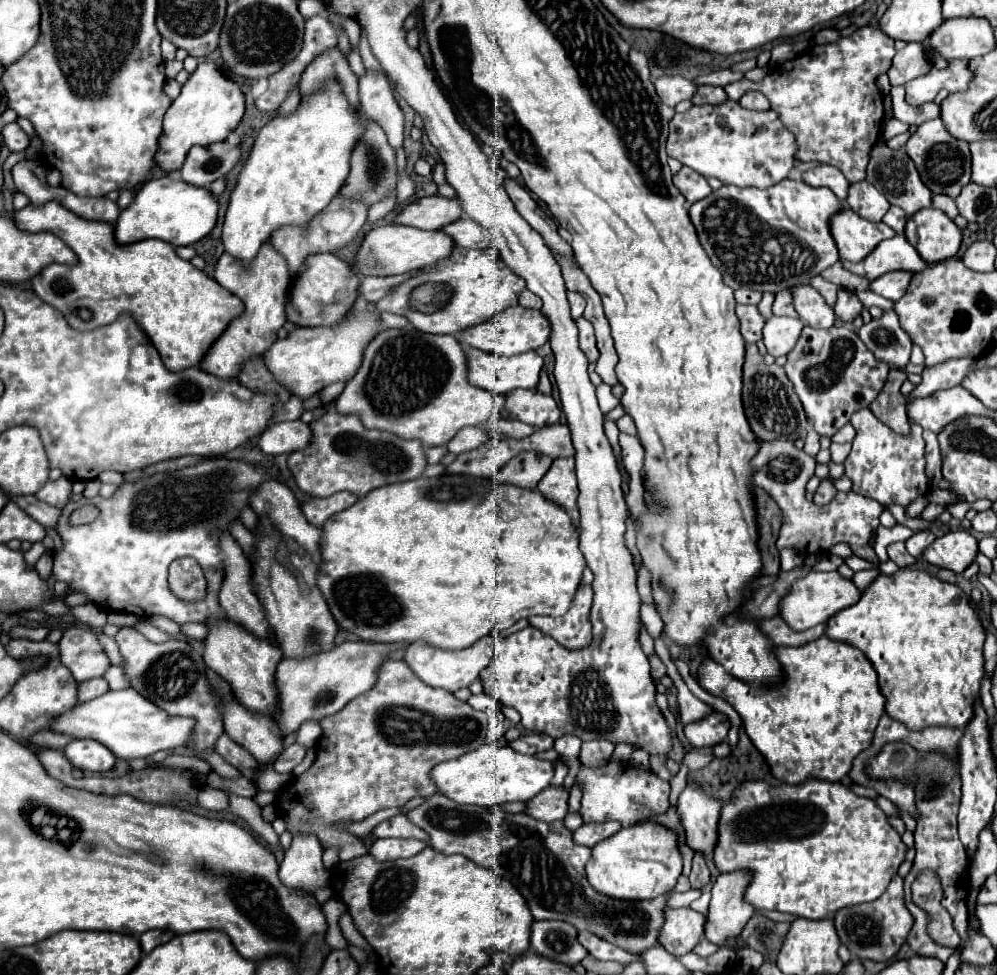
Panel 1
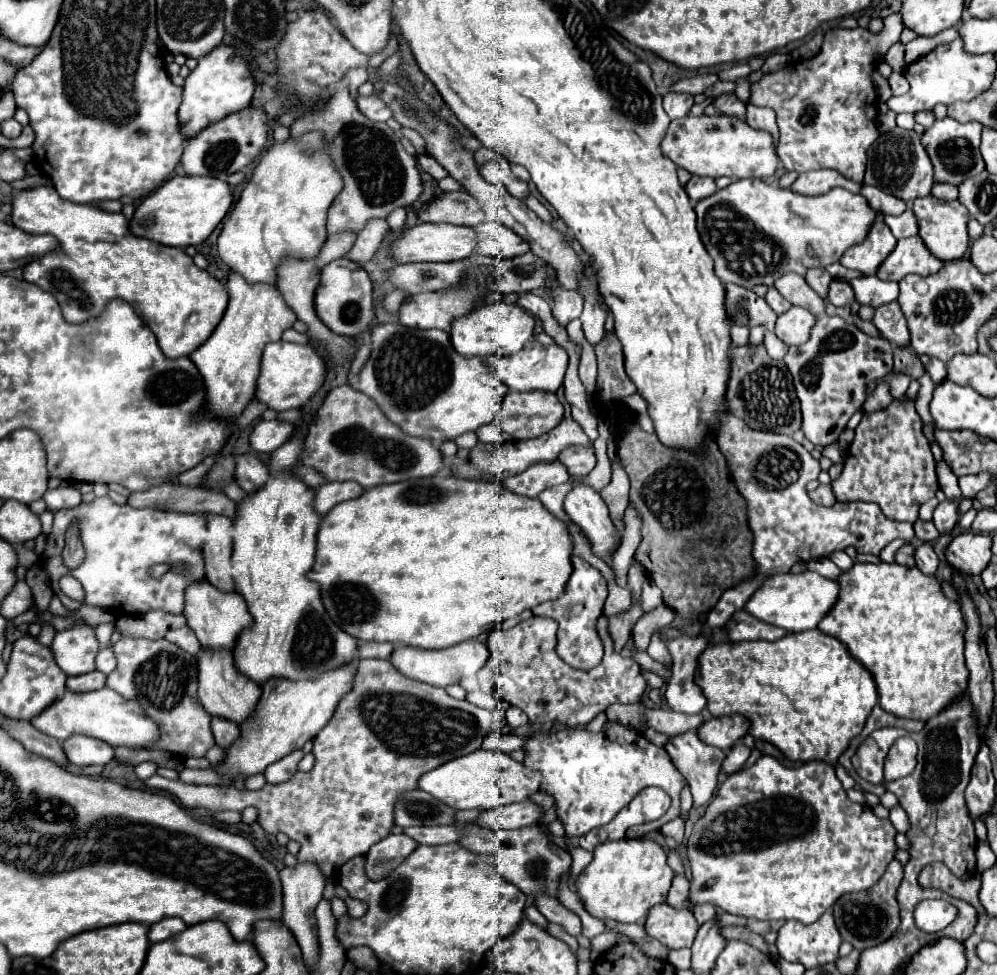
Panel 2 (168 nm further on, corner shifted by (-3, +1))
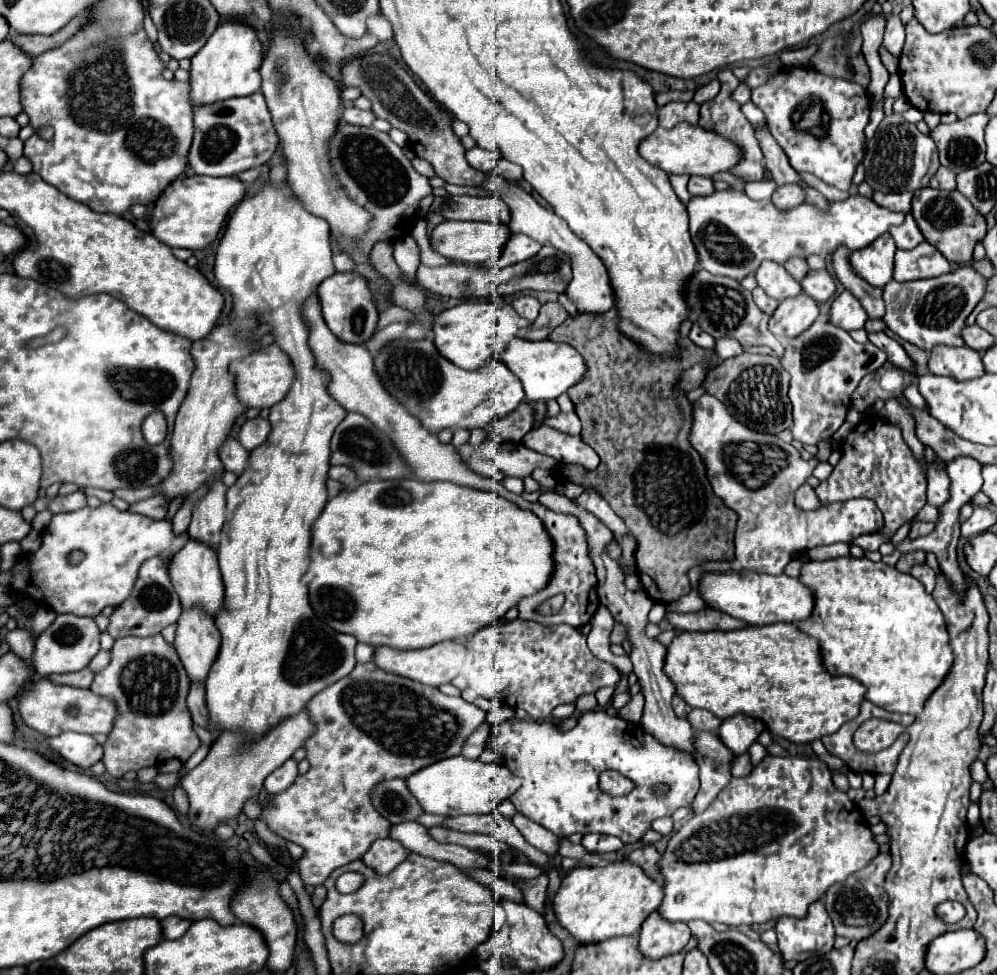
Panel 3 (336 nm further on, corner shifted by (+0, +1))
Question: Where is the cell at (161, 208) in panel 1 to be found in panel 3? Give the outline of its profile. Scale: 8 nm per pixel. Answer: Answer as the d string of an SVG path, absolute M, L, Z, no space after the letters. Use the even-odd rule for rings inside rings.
M185 176L175 180L155 202L151 210L151 232L163 244L171 248L205 250L213 244L231 212L245 196L245 186L237 176L213 178L213 176Z

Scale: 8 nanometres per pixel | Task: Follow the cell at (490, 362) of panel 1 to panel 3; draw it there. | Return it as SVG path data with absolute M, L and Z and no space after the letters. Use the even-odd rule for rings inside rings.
M515 338L513 342L509 342L509 346L501 354L501 358L507 364L507 368L523 382L525 398L533 400L533 402L555 400L557 396L567 392L571 386L581 382L587 372L587 364L585 364L583 356L579 356L579 352L573 346L569 346L565 342L553 342L553 340L531 342L531 340Z

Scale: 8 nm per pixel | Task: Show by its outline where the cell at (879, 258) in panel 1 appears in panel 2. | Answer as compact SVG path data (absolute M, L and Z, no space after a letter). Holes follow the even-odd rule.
M910 236L898 240L894 252L890 252L888 260L884 260L884 264L880 264L880 268L876 270L876 276L880 280L900 282L908 274L918 276L936 274L942 266L944 262L928 252L920 236Z

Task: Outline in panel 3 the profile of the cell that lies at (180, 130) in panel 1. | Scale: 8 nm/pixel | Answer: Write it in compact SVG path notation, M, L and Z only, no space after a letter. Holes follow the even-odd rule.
M221 22L205 46L191 58L191 102L213 104L235 96L249 96L261 88L259 66L263 46L253 26L243 22Z

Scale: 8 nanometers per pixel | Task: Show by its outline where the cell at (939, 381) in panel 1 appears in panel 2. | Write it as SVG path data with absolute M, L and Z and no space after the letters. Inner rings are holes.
M906 394L896 398L886 410L862 416L854 442L848 448L842 476L832 482L832 490L840 502L876 502L890 520L898 522L916 522L920 504L934 498L938 488L936 460L922 432L916 398L908 398Z

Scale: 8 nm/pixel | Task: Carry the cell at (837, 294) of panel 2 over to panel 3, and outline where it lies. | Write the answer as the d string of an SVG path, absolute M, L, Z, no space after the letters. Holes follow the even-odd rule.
M809 270L807 276L801 280L801 288L805 294L815 298L817 302L825 302L835 292L835 282L827 274L827 270Z

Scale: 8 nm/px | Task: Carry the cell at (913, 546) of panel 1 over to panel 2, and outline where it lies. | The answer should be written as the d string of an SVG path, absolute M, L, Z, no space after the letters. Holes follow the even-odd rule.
M926 542L926 544L918 546L914 558L916 558L916 566L918 566L924 574L934 574L934 572L936 572L936 568L938 568L938 556L936 556L932 544Z

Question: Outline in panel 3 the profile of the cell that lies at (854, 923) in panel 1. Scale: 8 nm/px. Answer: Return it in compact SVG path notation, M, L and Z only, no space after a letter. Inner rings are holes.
M879 852L879 856L875 856L861 872L855 872L843 884L833 884L833 888L829 888L825 892L823 902L825 902L825 908L831 916L831 920L833 920L835 932L839 936L859 942L859 940L871 936L875 930L879 930L885 924L887 896L883 890L883 880L885 880L885 874L889 872L889 868L891 868L891 856Z

